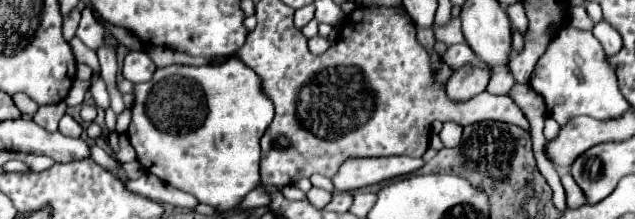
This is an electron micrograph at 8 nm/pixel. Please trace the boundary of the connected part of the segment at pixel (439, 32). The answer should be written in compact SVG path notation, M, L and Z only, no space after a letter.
M450 19L450 23L444 27L434 25L434 35L438 41L444 41L446 45L456 45L456 43L464 41L462 29L460 29L460 19Z

